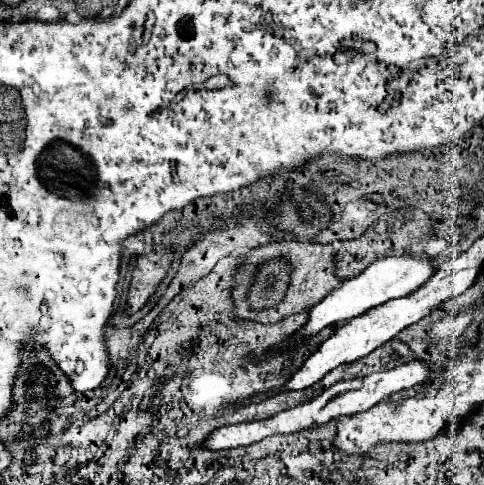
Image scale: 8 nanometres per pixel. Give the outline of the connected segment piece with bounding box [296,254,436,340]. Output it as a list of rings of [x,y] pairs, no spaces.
[[[396,254],[396,256],[376,260],[364,272],[354,276],[352,280],[346,280],[342,286],[332,290],[332,294],[328,294],[324,300],[320,300],[316,306],[312,306],[310,318],[304,324],[304,328],[296,334],[296,340],[312,336],[312,334],[320,332],[324,326],[344,324],[356,316],[366,314],[368,310],[372,310],[376,306],[386,304],[388,300],[404,298],[404,296],[412,294],[414,290],[418,290],[420,286],[424,286],[424,282],[428,282],[434,272],[436,272],[436,260],[426,254],[416,254],[416,256],[414,254]]]

